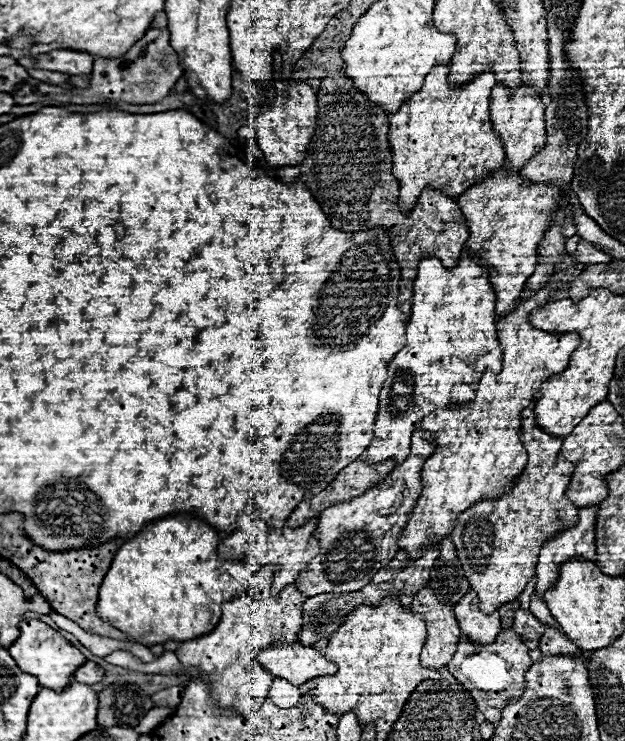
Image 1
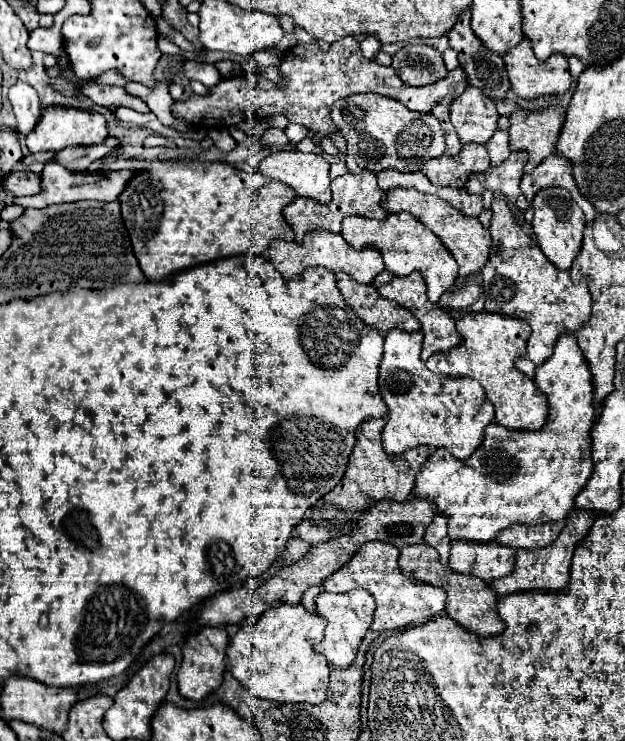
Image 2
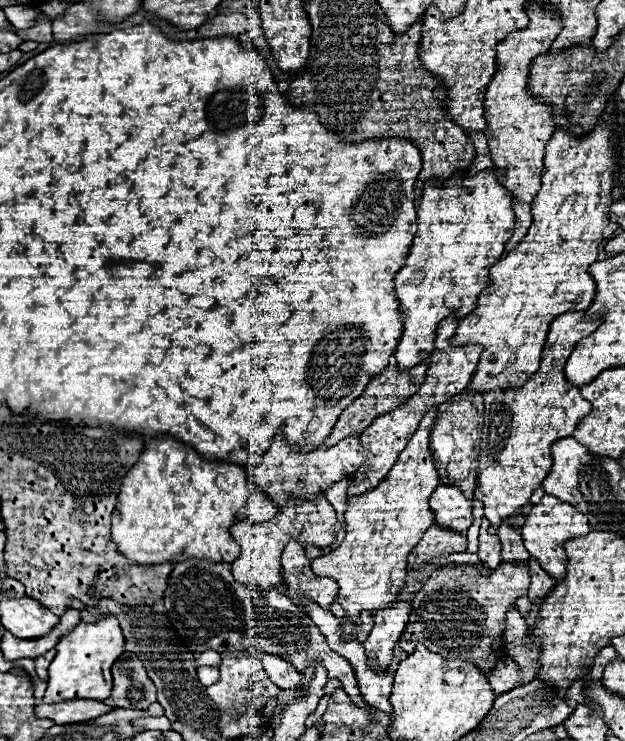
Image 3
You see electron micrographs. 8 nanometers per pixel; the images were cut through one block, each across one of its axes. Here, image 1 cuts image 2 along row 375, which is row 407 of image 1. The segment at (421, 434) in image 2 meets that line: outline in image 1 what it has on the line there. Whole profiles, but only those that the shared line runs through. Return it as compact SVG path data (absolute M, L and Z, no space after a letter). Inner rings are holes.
M462 256L454 268L442 266L436 258L422 258L418 266L418 276L414 282L412 314L406 326L406 346L392 358L388 364L388 378L384 380L380 392L380 410L376 418L374 438L364 450L370 464L380 460L394 458L396 462L404 460L410 452L410 436L420 426L422 418L428 416L434 408L444 408L450 404L462 404L472 400L476 384L482 378L484 370L500 372L502 352L496 340L496 296L488 282L488 272L472 256Z

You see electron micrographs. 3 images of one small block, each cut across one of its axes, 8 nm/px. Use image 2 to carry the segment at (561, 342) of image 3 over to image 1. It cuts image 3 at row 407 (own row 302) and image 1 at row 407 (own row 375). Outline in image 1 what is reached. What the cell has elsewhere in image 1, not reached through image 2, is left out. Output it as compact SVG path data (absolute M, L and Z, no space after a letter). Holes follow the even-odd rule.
M534 404L524 408L520 416L524 420L522 442L528 450L526 468L506 494L480 500L468 510L460 512L450 534L470 588L480 596L480 610L484 614L492 614L502 604L520 596L528 580L534 576L542 544L556 532L576 524L578 516L578 508L566 498L566 488L574 472L574 464L558 462L562 438L550 436L536 424Z

